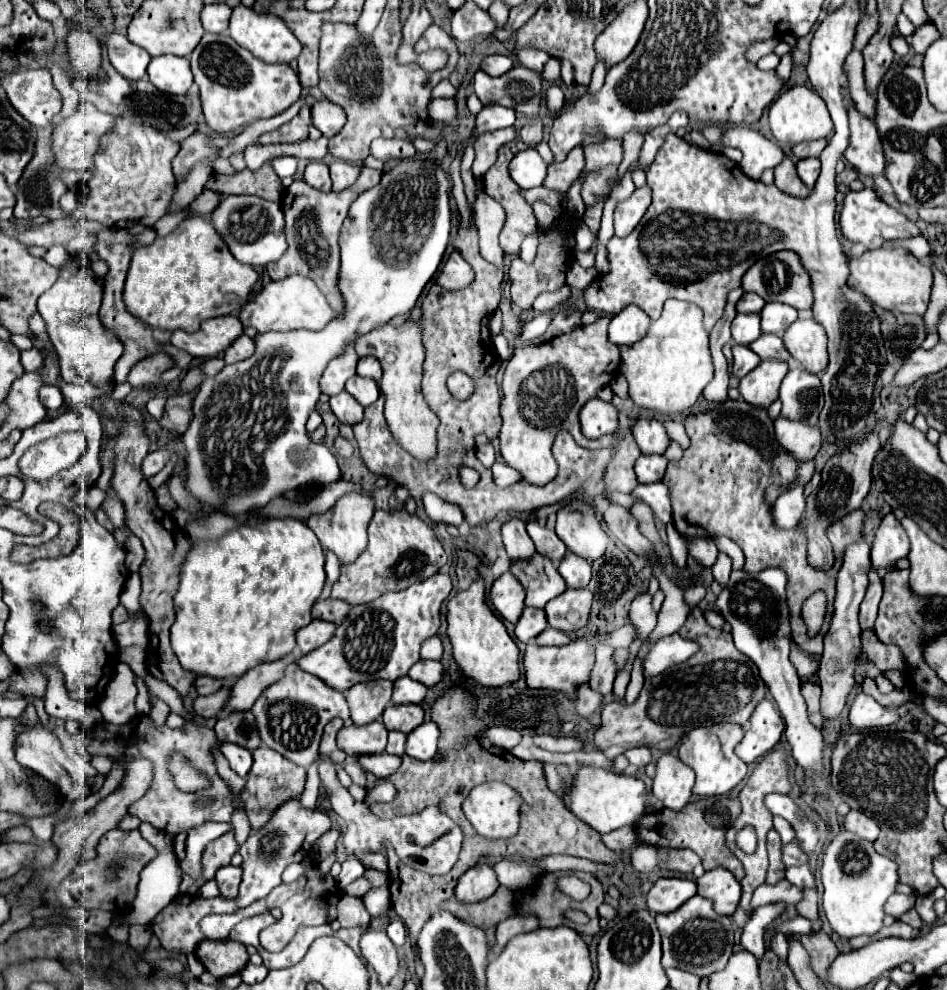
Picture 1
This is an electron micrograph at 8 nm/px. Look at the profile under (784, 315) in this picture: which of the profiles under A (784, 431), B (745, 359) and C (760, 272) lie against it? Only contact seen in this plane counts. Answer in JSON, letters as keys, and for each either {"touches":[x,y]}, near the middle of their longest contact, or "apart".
{"A":"apart","B":"apart","C":{"touches":[783,303]}}

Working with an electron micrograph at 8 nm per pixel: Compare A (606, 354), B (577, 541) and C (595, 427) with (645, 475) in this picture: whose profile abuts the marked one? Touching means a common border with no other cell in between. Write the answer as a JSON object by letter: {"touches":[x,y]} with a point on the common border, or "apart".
{"A":{"touches":[634,470]},"B":"apart","C":"apart"}

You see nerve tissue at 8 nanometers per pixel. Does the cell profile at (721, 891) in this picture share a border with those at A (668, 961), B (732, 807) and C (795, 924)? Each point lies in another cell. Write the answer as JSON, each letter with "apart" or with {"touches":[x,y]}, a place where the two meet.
{"A":{"touches":[712,906]},"B":{"touches":[727,870]},"C":"apart"}

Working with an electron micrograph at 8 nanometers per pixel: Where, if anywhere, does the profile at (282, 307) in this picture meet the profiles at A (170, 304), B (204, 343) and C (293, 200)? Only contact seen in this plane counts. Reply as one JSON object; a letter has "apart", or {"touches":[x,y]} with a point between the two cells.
{"A":{"touches":[246,300]},"B":{"touches":[240,320]},"C":{"touches":[315,286]}}

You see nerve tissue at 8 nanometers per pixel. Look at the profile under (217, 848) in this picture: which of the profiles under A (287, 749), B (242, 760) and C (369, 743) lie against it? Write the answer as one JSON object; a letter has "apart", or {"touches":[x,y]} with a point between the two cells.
{"A":"apart","B":"apart","C":"apart"}

